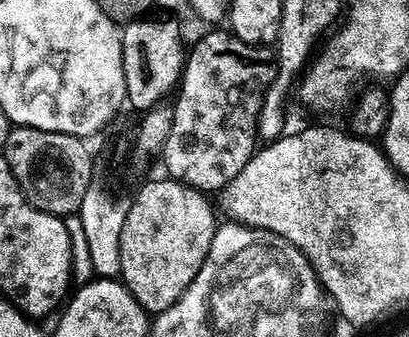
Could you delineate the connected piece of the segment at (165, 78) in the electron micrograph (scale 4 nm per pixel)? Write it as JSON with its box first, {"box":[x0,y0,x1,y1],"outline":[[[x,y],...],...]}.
{"box":[122,16,188,112],"outline":[[[143,16],[133,22],[127,22],[122,30],[122,67],[126,85],[126,102],[134,105],[138,112],[145,112],[153,106],[165,103],[177,91],[182,81],[182,69],[186,67],[188,46],[187,43],[182,43],[182,30],[178,27],[177,20],[154,17]]]}

